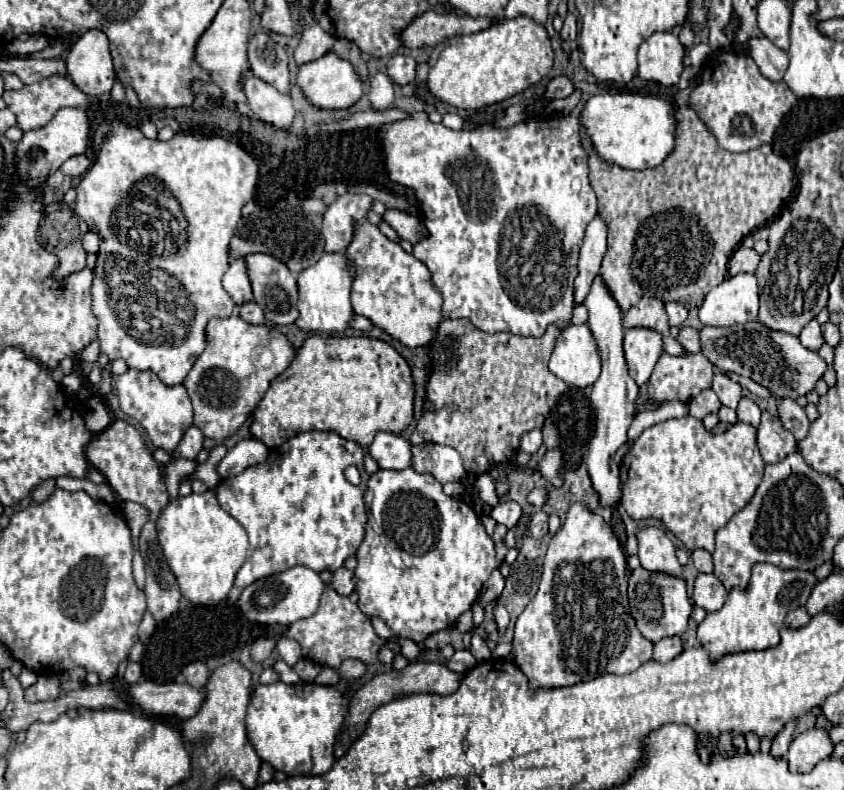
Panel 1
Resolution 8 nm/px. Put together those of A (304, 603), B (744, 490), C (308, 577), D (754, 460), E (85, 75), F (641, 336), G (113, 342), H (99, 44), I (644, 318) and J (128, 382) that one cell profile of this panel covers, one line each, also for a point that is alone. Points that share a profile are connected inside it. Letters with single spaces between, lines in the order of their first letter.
A C
B D
E H
F
G
I
J

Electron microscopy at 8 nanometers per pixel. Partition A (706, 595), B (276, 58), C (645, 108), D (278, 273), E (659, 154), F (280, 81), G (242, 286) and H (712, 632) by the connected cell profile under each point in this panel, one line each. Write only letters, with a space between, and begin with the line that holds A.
A
B F
C E
D
G
H

